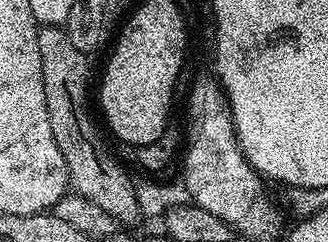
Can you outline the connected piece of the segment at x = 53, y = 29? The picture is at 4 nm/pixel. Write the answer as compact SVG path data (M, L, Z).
M41 26L37 31L39 40L39 60L43 68L43 92L47 96L47 116L51 120L51 136L55 136L55 144L59 144L59 152L63 152L63 160L67 164L69 185L78 190L93 206L98 206L105 214L110 214L117 224L129 224L139 218L140 206L136 200L137 187L130 171L123 174L109 160L110 147L105 147L101 134L95 123L89 119L89 106L85 103L85 93L89 90L90 59L79 52L76 41L67 36L64 28L59 26Z

